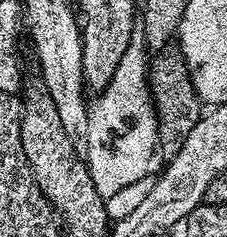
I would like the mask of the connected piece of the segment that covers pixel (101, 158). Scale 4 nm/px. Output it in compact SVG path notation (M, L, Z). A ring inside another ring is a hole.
M134 31L131 35L129 49L123 55L115 75L109 81L105 89L100 90L97 106L92 106L89 115L89 130L85 132L84 144L89 144L89 150L84 150L83 157L89 167L91 183L95 183L95 191L99 195L109 198L123 187L131 187L131 183L139 183L148 178L149 168L153 165L153 152L158 152L157 144L157 113L153 110L153 102L149 92L149 79L147 76L147 46L145 34L141 31Z

